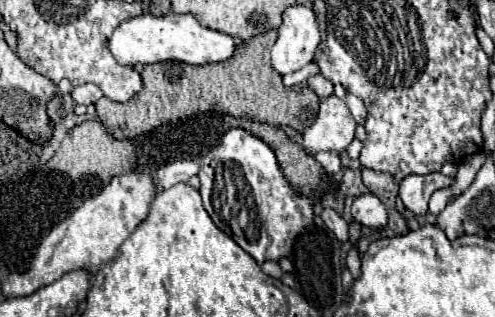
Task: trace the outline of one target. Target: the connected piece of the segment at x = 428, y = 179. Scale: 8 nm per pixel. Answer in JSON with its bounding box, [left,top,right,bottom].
[399,173,453,215]

